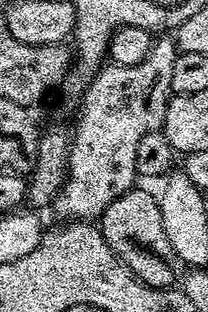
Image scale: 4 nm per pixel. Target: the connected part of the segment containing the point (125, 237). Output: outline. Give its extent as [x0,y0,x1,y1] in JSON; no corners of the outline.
[99,185,174,289]

